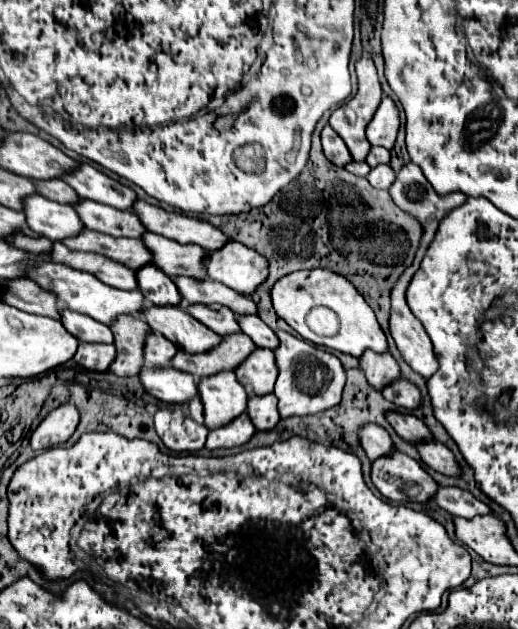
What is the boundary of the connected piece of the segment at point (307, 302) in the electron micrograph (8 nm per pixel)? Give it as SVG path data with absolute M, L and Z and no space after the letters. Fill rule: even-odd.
M329 269L295 271L295 273L289 273L275 283L275 287L271 289L271 299L275 301L277 315L281 319L285 319L285 323L291 325L303 339L307 339L315 345L323 345L323 347L329 347L329 349L335 349L335 351L341 351L341 353L347 353L347 355L353 355L353 357L361 357L367 349L371 349L375 353L387 353L389 351L387 337L385 337L381 325L377 323L373 309L367 305L363 295L343 275L337 275ZM317 305L329 307L337 313L337 317L341 321L341 329L339 329L337 335L321 337L321 335L315 335L307 327L305 315Z

